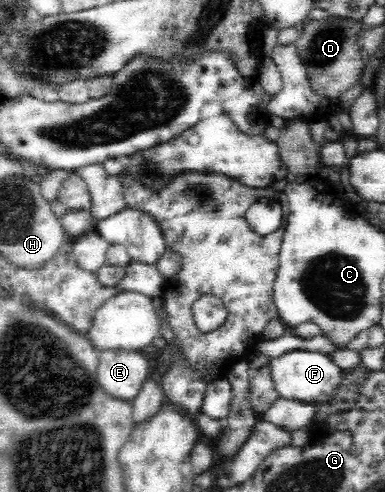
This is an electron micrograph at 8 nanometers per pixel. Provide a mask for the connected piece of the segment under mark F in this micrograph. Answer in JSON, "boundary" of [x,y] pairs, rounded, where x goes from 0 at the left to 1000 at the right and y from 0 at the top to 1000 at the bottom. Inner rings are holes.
{"boundary":[[[758,711],[701,732],[712,789],[738,811],[834,823],[873,801],[891,776],[891,758],[857,722],[823,713]]]}

